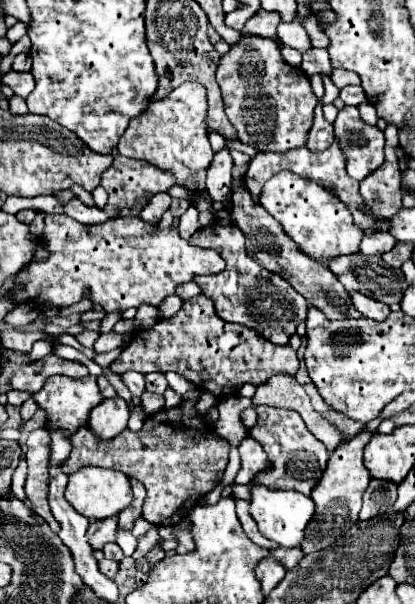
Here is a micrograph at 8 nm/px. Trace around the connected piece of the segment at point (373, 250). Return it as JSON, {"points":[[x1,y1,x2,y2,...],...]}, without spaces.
{"points":[[390,233,364,235,362,245,360,245,360,253,366,253,366,255,382,255,382,253,392,251,394,245,396,245,396,239]]}

